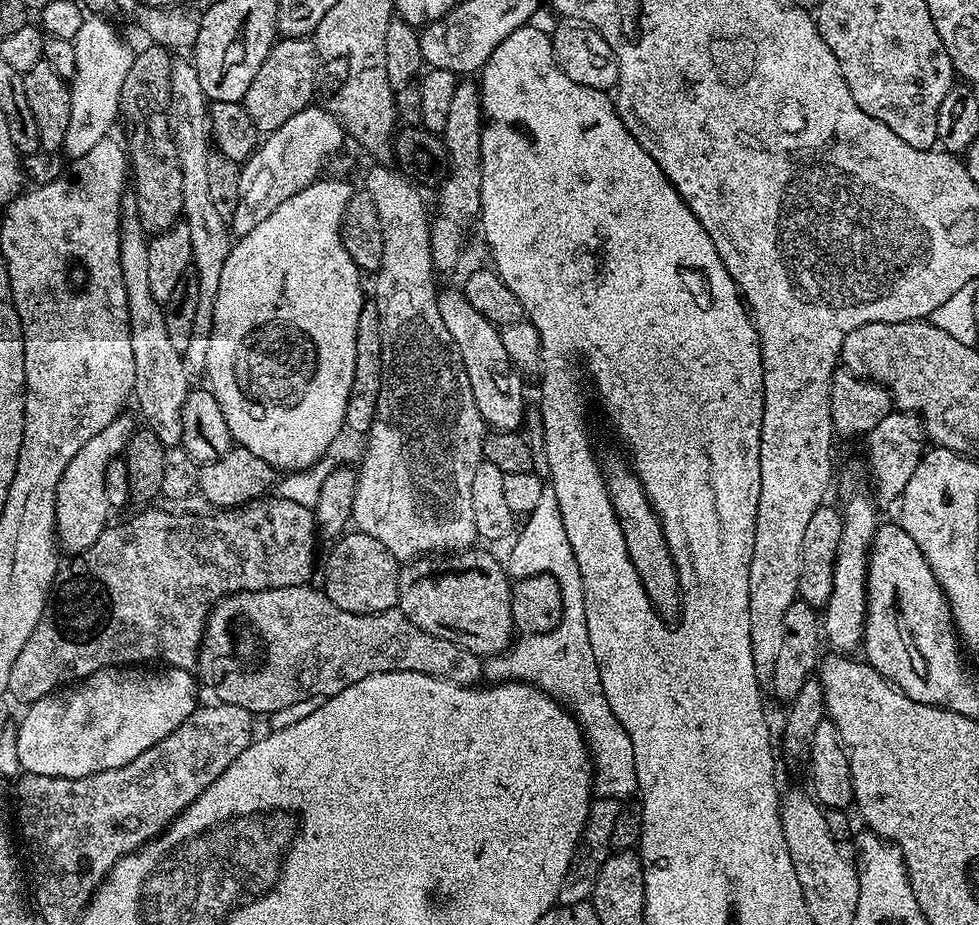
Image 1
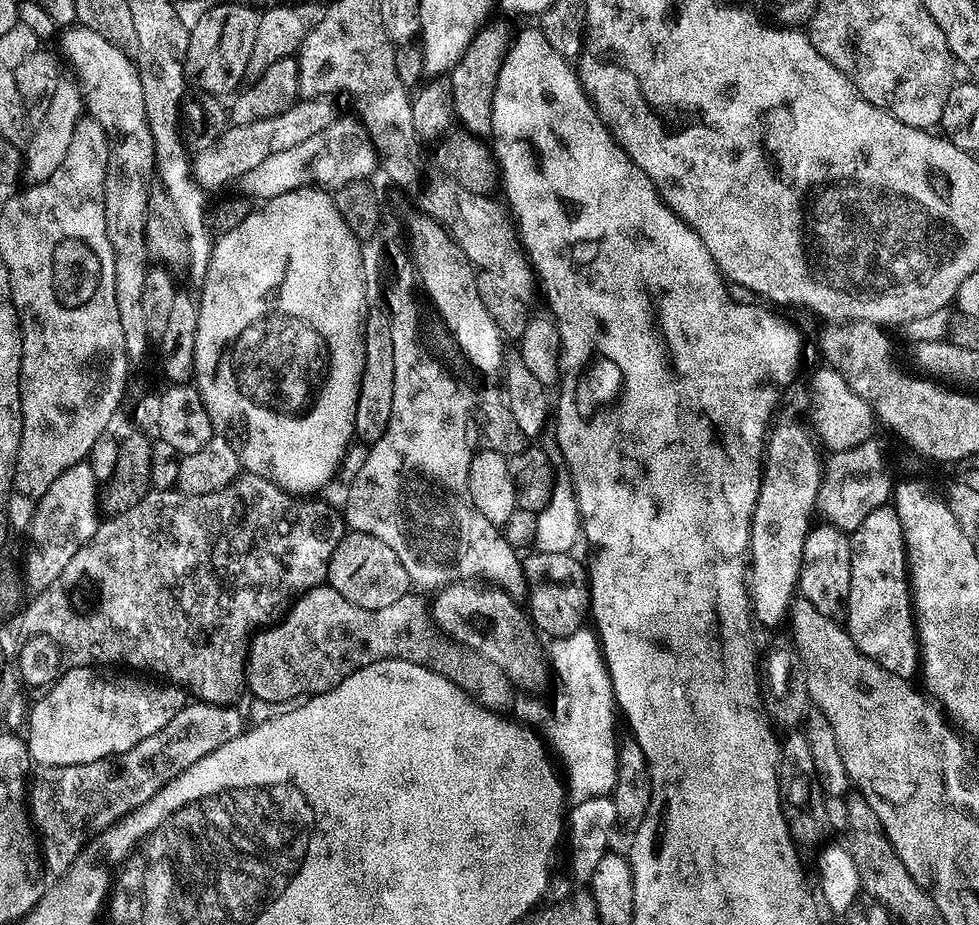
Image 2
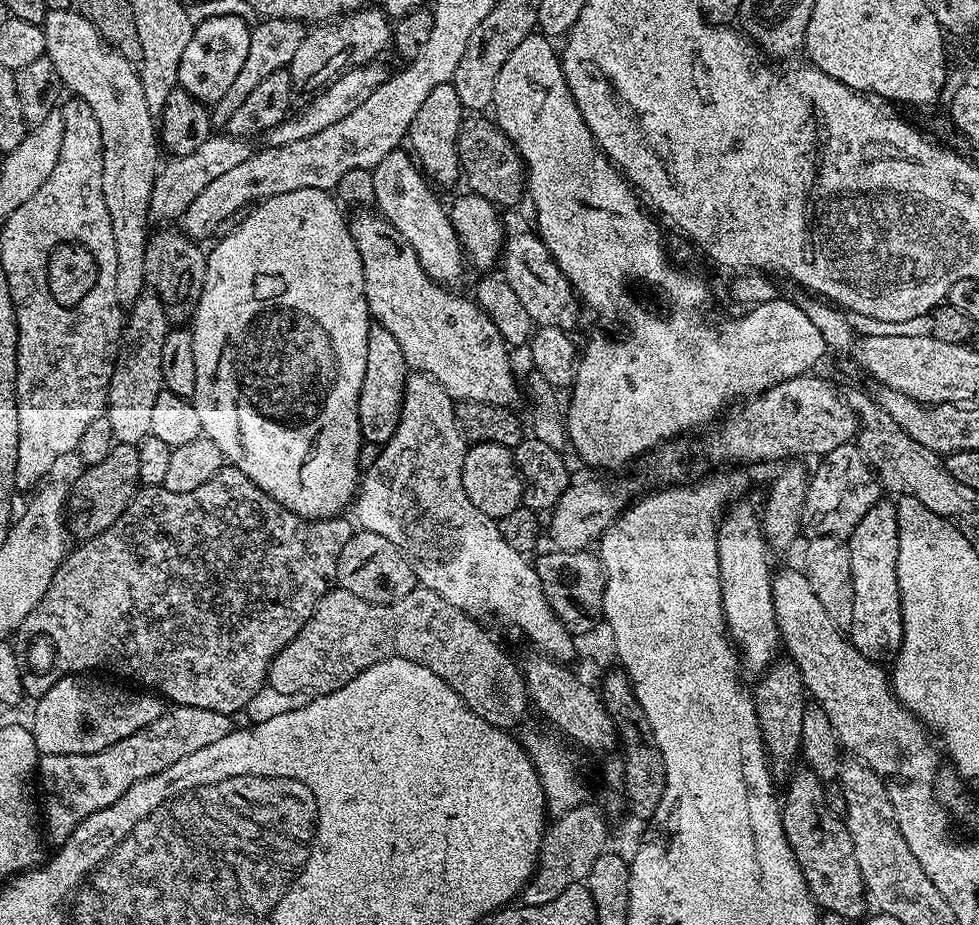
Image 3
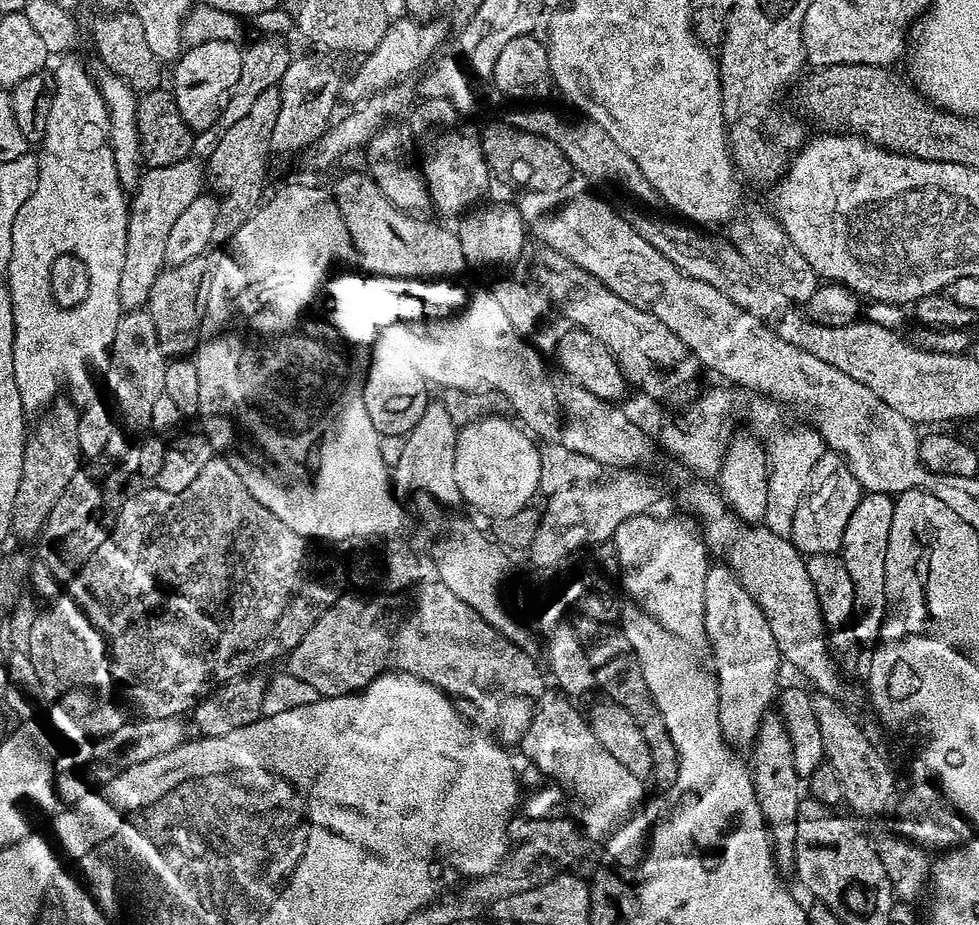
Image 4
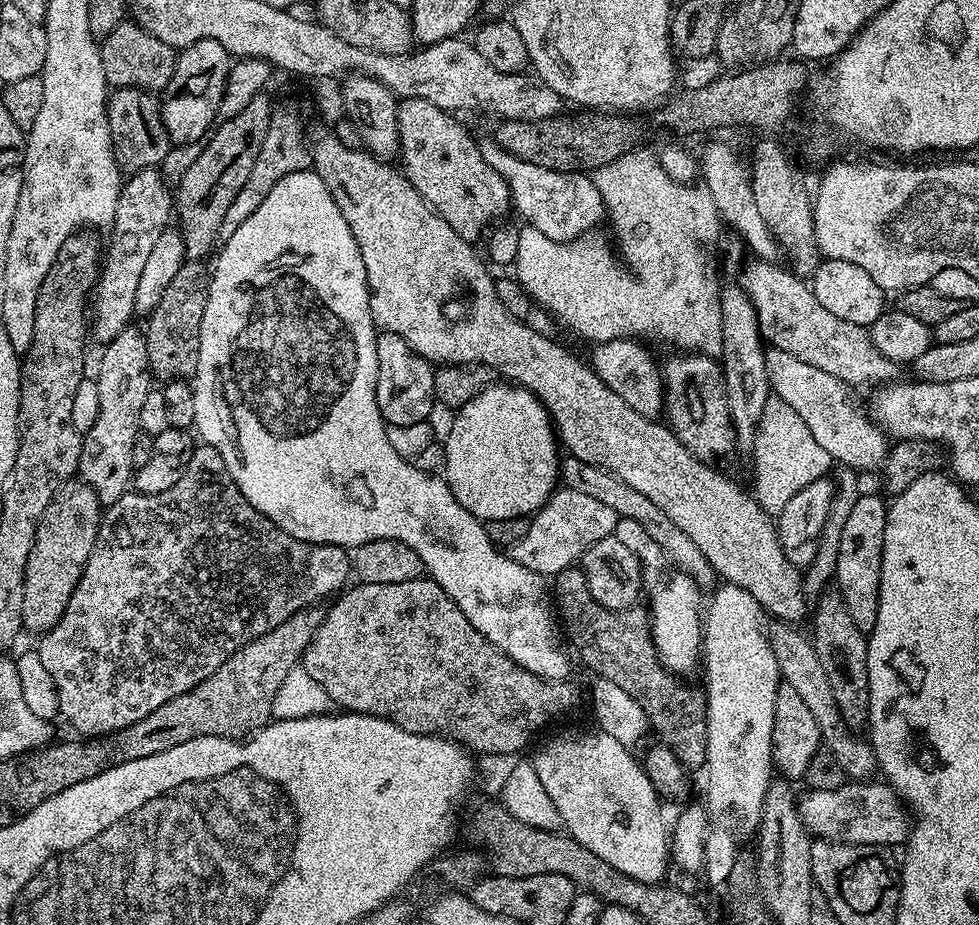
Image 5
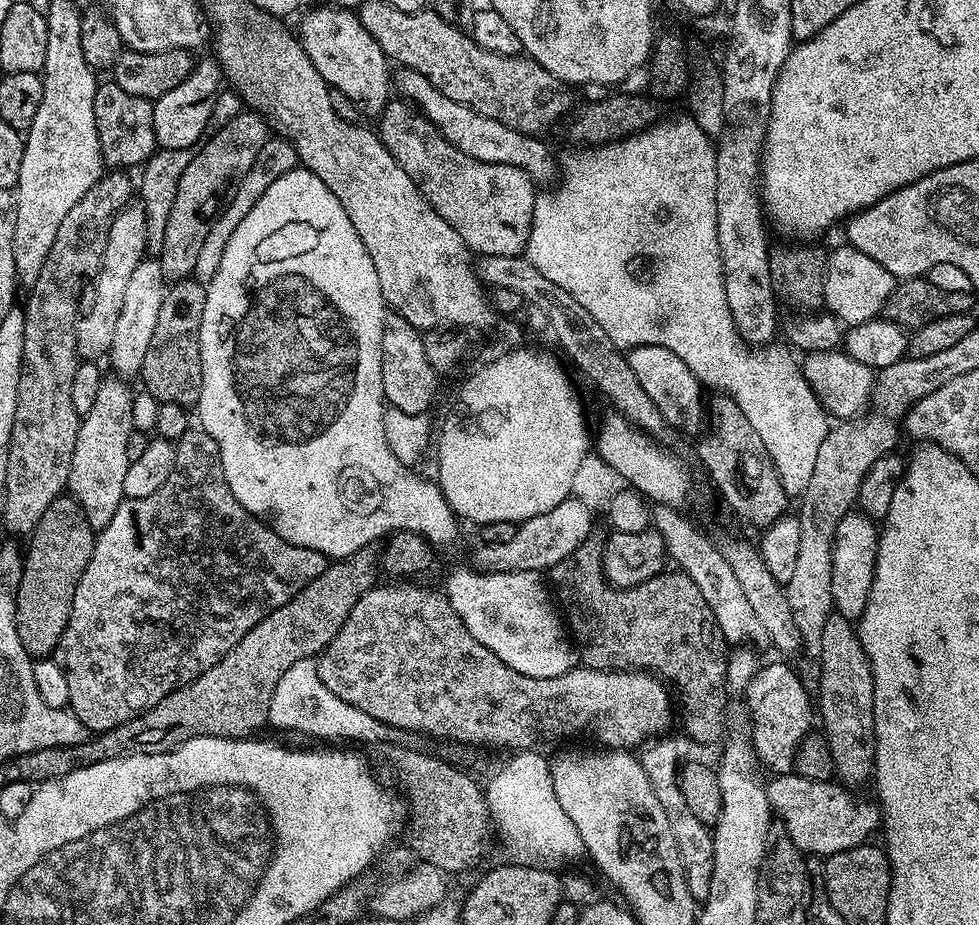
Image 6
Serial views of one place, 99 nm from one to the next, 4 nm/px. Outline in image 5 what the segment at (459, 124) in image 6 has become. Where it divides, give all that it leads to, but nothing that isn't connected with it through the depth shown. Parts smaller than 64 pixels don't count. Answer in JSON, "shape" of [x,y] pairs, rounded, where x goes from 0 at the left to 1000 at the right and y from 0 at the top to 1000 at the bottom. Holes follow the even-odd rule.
{"shape":[[[503,149],[491,150],[489,158],[492,171],[496,171],[497,177],[505,179],[505,184],[509,184],[509,188],[513,188],[519,199],[523,225],[531,228],[536,243],[554,249],[558,257],[569,259],[571,264],[587,262],[600,256],[600,251],[608,242],[618,241],[617,215],[604,189],[596,186],[571,186],[558,179],[550,179],[545,175],[530,173]]]}

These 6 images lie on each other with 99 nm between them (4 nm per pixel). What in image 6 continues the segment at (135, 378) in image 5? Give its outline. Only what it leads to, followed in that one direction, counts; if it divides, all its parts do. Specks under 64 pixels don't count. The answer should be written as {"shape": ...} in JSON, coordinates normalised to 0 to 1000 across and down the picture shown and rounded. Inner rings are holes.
{"shape":[[[110,409],[103,410],[100,417],[100,430],[96,430],[96,439],[92,439],[90,446],[85,450],[82,455],[82,464],[80,465],[80,478],[76,478],[76,495],[72,495],[72,512],[69,514],[69,522],[67,524],[68,531],[74,535],[78,542],[84,547],[84,556],[88,560],[88,564],[96,573],[101,573],[109,569],[112,560],[116,560],[116,551],[121,551],[121,547],[127,542],[127,521],[129,517],[129,508],[133,498],[129,495],[129,478],[131,470],[137,466],[135,462],[135,430],[137,427],[136,421],[131,421],[132,412],[127,409],[114,409],[118,411],[110,411]]]}

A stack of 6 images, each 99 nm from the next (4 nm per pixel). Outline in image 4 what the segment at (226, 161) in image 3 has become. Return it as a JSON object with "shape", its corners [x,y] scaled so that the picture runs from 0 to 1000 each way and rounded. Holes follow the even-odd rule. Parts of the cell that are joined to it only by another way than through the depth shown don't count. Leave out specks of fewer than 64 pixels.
{"shape":[[[191,171],[178,175],[174,179],[161,179],[151,182],[144,189],[137,206],[131,216],[131,248],[129,249],[129,279],[125,282],[125,301],[121,304],[121,322],[124,334],[134,335],[137,333],[147,333],[153,322],[153,309],[157,309],[157,301],[169,289],[168,270],[170,256],[174,253],[174,244],[178,244],[182,231],[198,218],[198,214],[206,211],[204,203],[210,199],[210,182],[203,172]]]}

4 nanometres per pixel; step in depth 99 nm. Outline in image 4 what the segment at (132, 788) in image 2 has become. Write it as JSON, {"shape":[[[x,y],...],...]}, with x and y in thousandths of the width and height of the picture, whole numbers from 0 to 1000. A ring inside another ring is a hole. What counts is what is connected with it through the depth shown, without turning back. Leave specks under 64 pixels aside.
{"shape":[[[175,774],[174,776],[139,776],[139,779],[129,781],[121,785],[111,796],[104,796],[100,800],[83,803],[75,813],[65,813],[55,822],[55,856],[62,861],[66,870],[77,870],[92,854],[92,848],[82,840],[87,835],[94,843],[99,843],[102,850],[116,842],[122,835],[128,835],[133,828],[153,824],[153,819],[161,819],[183,804],[193,799],[193,784],[187,777]]]}

